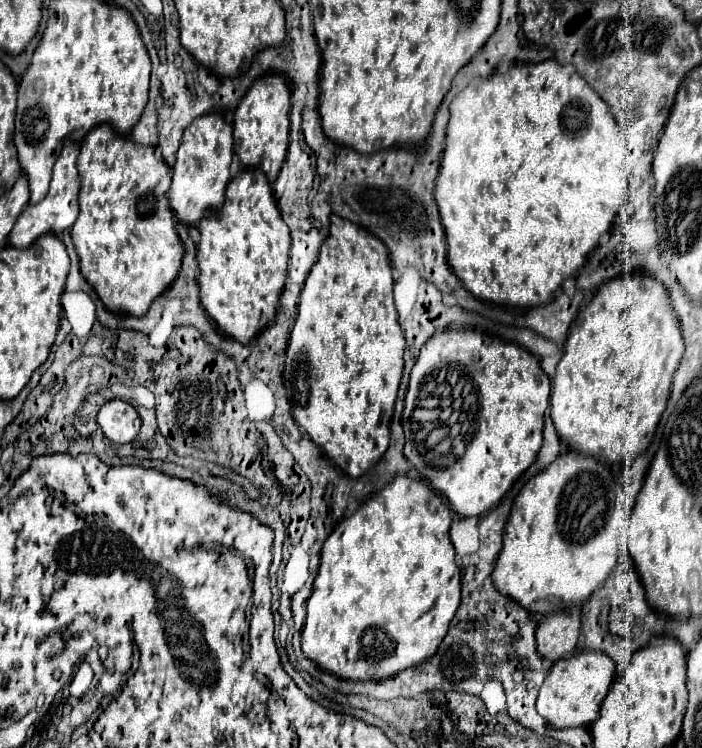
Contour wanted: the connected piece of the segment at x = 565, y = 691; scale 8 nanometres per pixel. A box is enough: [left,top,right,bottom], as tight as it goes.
[537,649,615,729]

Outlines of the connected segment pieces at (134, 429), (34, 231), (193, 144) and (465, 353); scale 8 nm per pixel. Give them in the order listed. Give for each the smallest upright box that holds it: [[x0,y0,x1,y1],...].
[[97,399,141,445],[9,141,79,247],[167,113,233,225],[403,329,549,517]]

